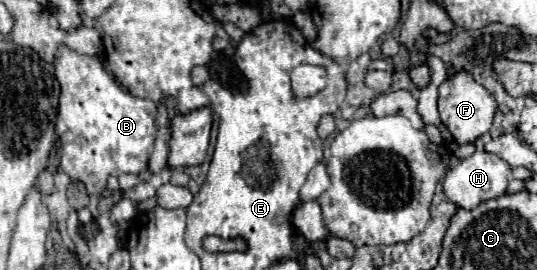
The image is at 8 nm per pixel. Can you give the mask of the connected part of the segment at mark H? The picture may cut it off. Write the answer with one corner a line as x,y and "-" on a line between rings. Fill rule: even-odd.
474,151
470,157
462,159
456,167
452,167
442,183
444,195
458,207
462,209
474,209
480,203
488,201
488,199
496,199
502,197
506,193
506,185
508,185
508,173
510,173
510,165
486,151

